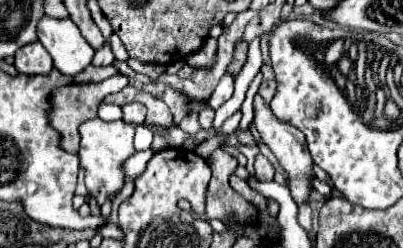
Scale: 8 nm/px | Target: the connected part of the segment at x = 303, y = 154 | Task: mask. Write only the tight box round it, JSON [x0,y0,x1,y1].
[253,93,313,232]

